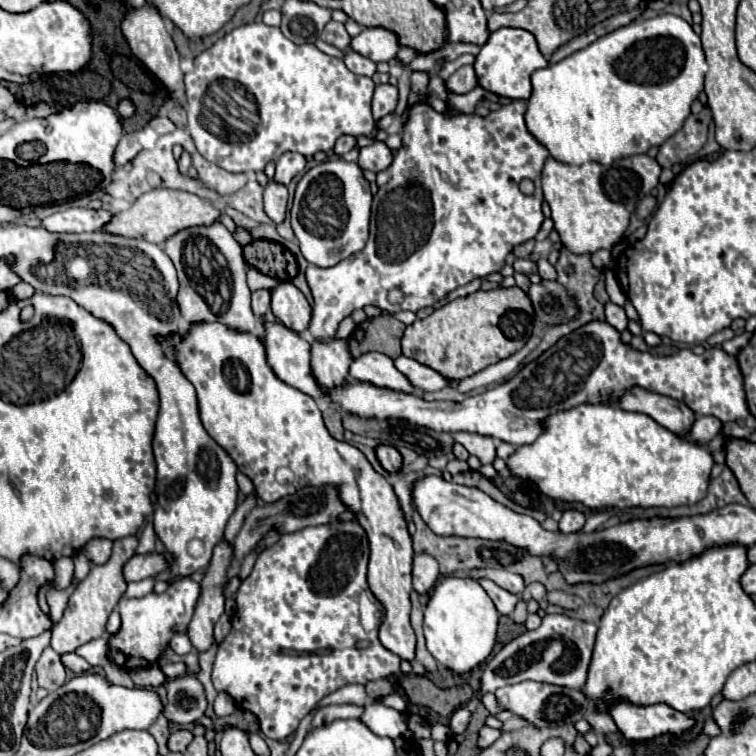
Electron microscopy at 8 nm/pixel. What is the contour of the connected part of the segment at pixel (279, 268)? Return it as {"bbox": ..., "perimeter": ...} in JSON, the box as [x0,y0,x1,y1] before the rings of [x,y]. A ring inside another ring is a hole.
{"bbox":[243,240,297,282],"perimeter":[[[255,240],[255,244],[251,242],[243,248],[243,258],[249,266],[279,282],[291,282],[297,276],[297,260],[277,242]]]}

